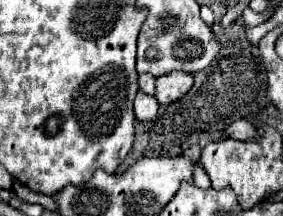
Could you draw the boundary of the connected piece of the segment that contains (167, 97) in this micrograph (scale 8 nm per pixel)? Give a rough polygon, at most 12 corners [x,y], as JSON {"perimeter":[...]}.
{"perimeter":[[192,75],[156,77],[156,101],[168,105],[188,93]]}

